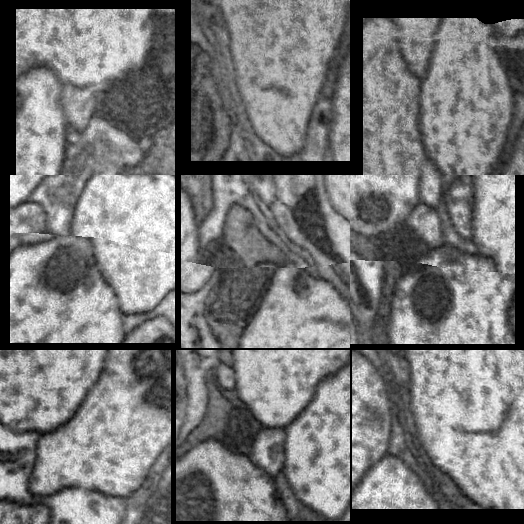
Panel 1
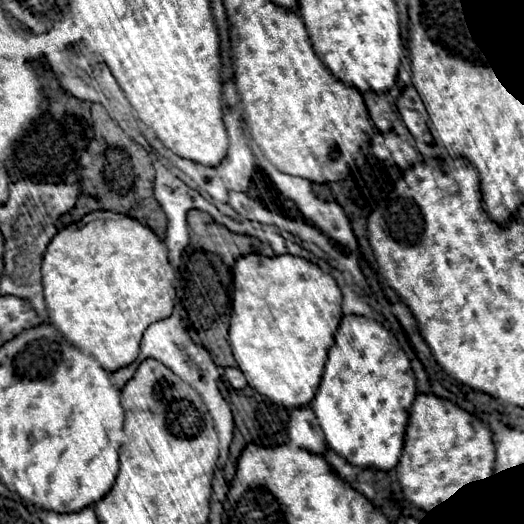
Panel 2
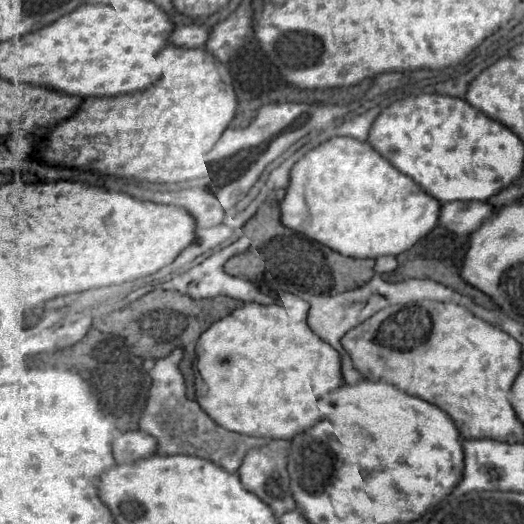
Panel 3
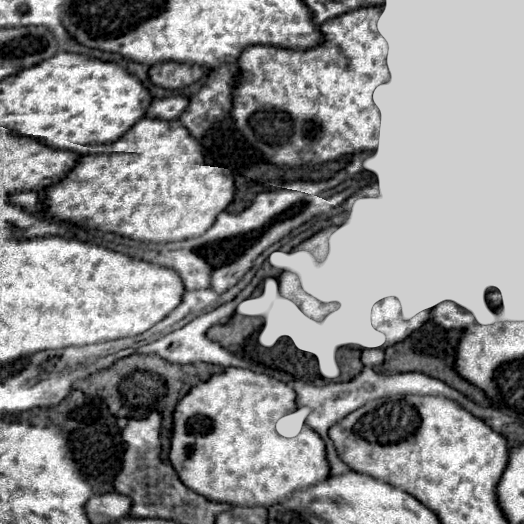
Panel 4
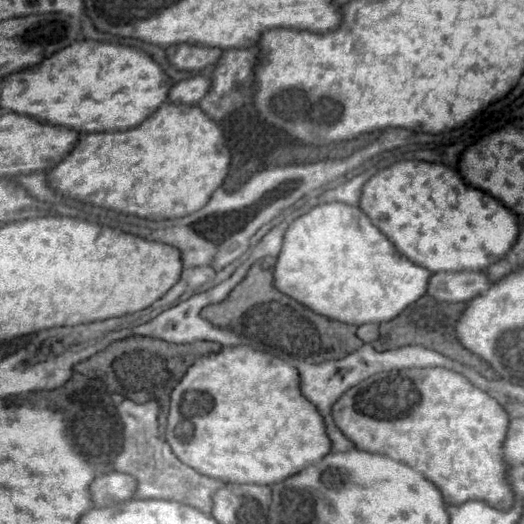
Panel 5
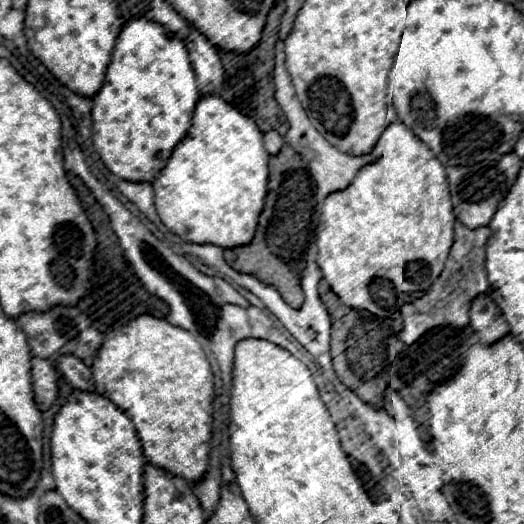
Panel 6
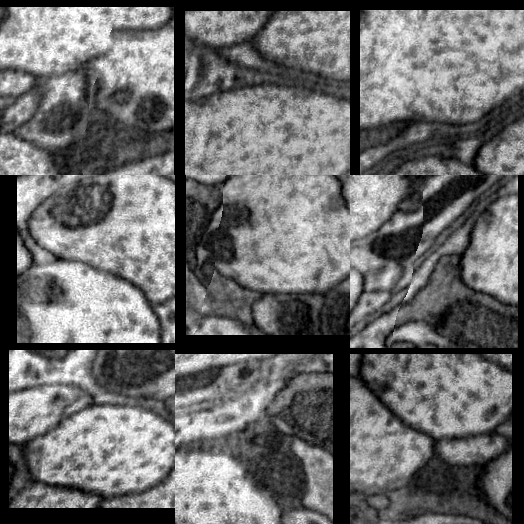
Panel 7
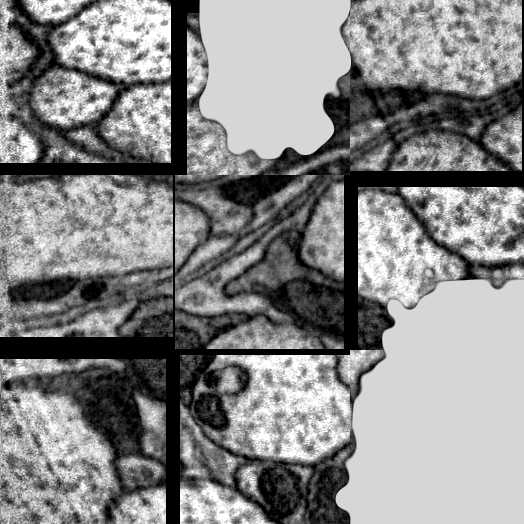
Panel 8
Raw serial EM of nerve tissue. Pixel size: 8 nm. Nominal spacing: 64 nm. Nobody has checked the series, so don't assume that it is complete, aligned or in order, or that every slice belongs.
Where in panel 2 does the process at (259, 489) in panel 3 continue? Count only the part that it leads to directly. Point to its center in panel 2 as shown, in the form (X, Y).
(7, 316)

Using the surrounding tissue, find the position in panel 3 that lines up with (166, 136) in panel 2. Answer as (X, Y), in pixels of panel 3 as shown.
(144, 267)

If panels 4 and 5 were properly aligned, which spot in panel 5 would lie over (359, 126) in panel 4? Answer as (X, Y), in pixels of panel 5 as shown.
(373, 108)

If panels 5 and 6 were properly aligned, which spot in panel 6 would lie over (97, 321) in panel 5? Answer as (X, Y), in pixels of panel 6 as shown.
(329, 410)

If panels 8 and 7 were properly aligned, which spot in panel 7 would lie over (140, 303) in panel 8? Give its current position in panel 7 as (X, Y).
(293, 381)

